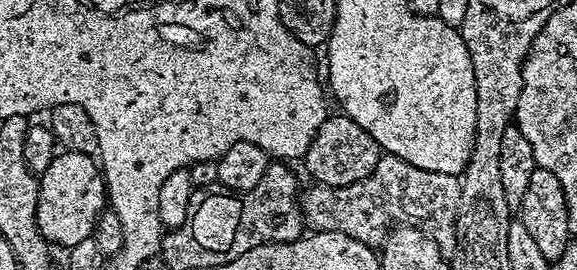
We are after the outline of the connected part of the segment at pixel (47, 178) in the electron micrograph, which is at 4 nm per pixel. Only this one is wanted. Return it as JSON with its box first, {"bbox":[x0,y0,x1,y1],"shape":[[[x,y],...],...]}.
{"bbox":[37,152,106,251],"shape":[[[60,152],[39,177],[37,227],[52,246],[64,245],[67,251],[74,250],[77,243],[94,234],[106,201],[105,182],[96,158],[90,152]]]}

